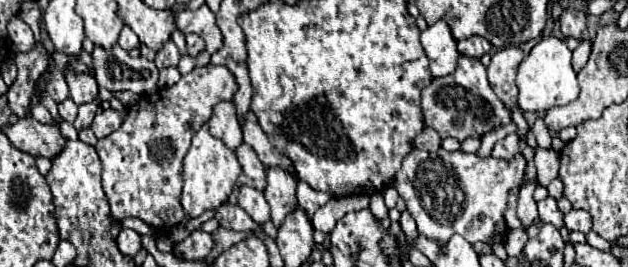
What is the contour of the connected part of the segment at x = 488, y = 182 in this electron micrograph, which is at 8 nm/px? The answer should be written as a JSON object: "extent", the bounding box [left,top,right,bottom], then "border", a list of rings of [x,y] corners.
{"extent":[392,147,528,251],"border":[[[440,147],[438,153],[434,153],[434,155],[426,151],[426,159],[424,159],[424,151],[414,149],[402,161],[402,167],[396,173],[392,185],[398,189],[400,197],[404,197],[406,209],[418,223],[420,235],[426,235],[428,239],[440,243],[442,251],[446,251],[446,243],[450,241],[452,235],[462,235],[470,245],[474,245],[478,241],[494,243],[494,241],[504,239],[504,233],[498,233],[498,229],[506,231],[504,211],[508,207],[508,193],[522,185],[526,165],[528,165],[528,161],[524,159],[522,153],[516,153],[514,159],[506,161],[506,159],[494,159],[494,157],[480,157],[478,153],[464,153],[464,151],[450,153]]]}

